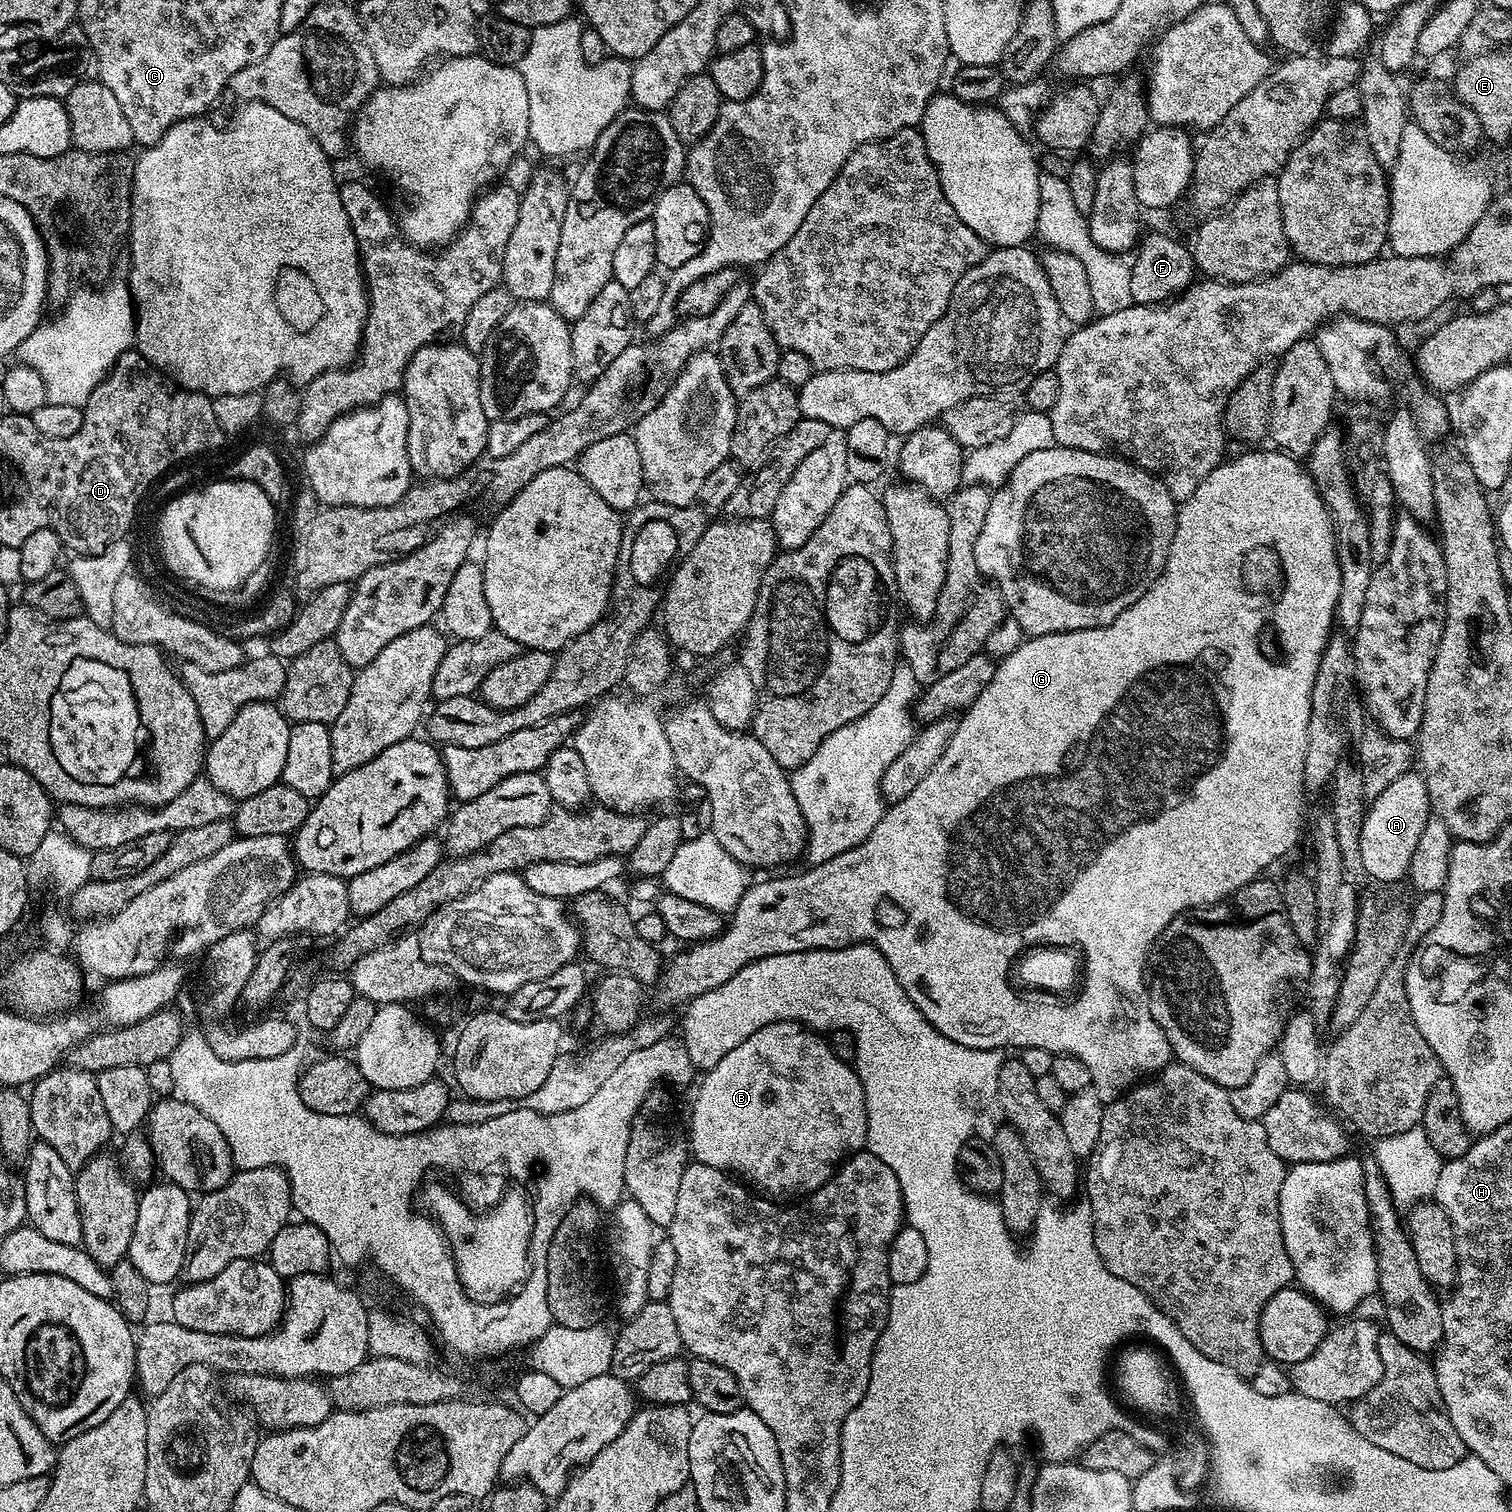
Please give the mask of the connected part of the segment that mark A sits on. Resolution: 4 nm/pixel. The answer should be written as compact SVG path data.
M1416 770L1404 772L1391 784L1382 790L1381 794L1371 799L1367 810L1364 813L1361 837L1361 857L1364 874L1368 874L1372 879L1378 881L1378 884L1396 884L1407 875L1410 860L1414 856L1415 847L1418 846L1418 840L1425 830L1426 822L1431 819L1432 811L1429 802L1429 792L1426 790L1423 775Z

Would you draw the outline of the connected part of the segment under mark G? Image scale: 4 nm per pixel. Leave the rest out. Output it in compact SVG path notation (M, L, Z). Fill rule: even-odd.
M1244 450L1241 456L1225 459L1202 482L1198 482L1198 490L1190 494L1179 505L1176 513L1176 529L1174 530L1174 542L1170 542L1170 554L1166 558L1166 566L1160 572L1160 576L1148 589L1134 606L1122 610L1114 622L1110 622L1101 628L1087 628L1077 632L1055 632L1045 636L1033 636L1025 639L1014 654L1003 657L996 665L994 678L990 678L990 686L974 698L974 702L958 719L958 730L954 738L950 738L950 746L946 746L942 758L934 762L934 770L906 794L906 798L895 801L885 811L884 817L870 830L870 834L858 846L838 854L821 864L813 864L805 867L805 872L800 872L797 876L780 876L777 880L760 880L749 883L748 889L742 894L738 906L733 908L730 919L726 927L713 936L710 940L702 940L693 943L685 952L680 952L672 961L667 961L666 969L661 971L658 981L660 988L660 1000L664 1004L687 1005L696 996L706 994L707 991L714 990L722 986L724 982L730 982L732 975L738 974L747 964L754 960L770 958L771 955L790 954L796 951L822 950L823 948L845 948L851 944L863 944L865 942L873 944L877 950L884 955L886 962L890 962L890 970L898 978L902 990L906 990L910 1001L918 1008L920 1013L946 1038L958 1042L962 1046L971 1048L994 1048L997 1050L1023 1050L1026 1048L1045 1048L1053 1054L1062 1056L1076 1056L1090 1070L1092 1079L1091 1091L1095 1092L1096 1097L1101 1102L1116 1100L1123 1096L1129 1088L1141 1083L1149 1074L1155 1074L1169 1064L1173 1059L1172 1047L1166 1038L1164 1031L1154 1022L1152 1011L1148 1005L1148 990L1146 987L1146 965L1148 962L1148 952L1152 948L1153 942L1166 930L1166 926L1178 914L1187 912L1190 908L1207 908L1209 904L1217 904L1220 900L1227 900L1242 886L1246 886L1250 881L1257 879L1275 860L1280 860L1288 851L1292 844L1300 840L1300 813L1304 810L1304 796L1306 789L1304 786L1304 759L1306 758L1306 730L1310 726L1310 710L1312 709L1312 691L1314 690L1314 674L1318 674L1318 662L1322 662L1322 650L1326 646L1328 637L1333 635L1334 621L1336 618L1336 607L1338 606L1338 590L1340 589L1340 575L1338 574L1338 562L1336 561L1336 535L1332 529L1332 520L1328 516L1326 506L1314 486L1312 477L1308 475L1305 465L1297 457L1289 456L1287 452L1271 450L1272 452L1256 452L1260 450ZM1032 940L1080 940L1084 948L1088 948L1088 992L1084 992L1084 1000L1080 1004L1072 1004L1072 1008L1059 1008L1057 1004L1051 1004L1048 1000L1031 996L1027 1002L1021 1002L1017 996L1012 996L1008 992L1008 984L1004 984L1004 968L1008 968L1008 956L1016 952L1016 948L1024 944L1032 944Z

